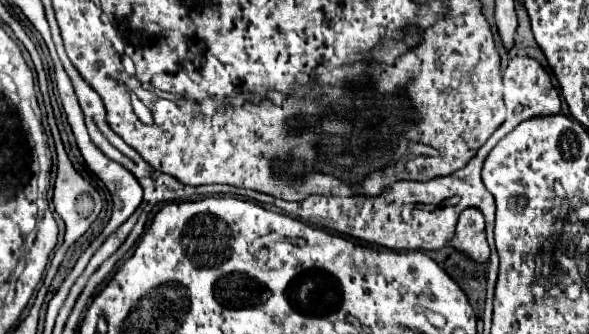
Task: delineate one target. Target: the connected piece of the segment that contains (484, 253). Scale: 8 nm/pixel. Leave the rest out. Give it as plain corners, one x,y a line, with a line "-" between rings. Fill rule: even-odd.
466,208
458,218
458,226
454,238
450,240
450,246
468,252
468,256
472,256
472,260
476,262
486,262
490,256
490,248
486,242
484,226
484,214
478,208

